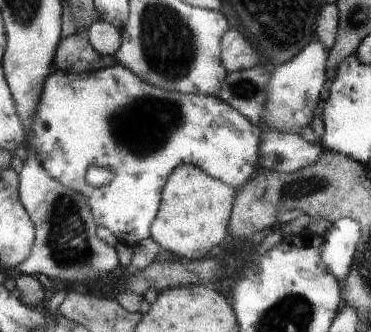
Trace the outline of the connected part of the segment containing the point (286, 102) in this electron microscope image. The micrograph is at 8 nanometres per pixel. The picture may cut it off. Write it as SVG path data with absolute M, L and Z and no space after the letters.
M315 37L297 57L277 66L270 80L270 90L267 101L268 113L264 117L267 130L277 130L281 133L299 132L309 126L311 119L317 115L317 102L322 102L320 96L327 86L326 72L329 60L334 57L332 50L319 38Z

